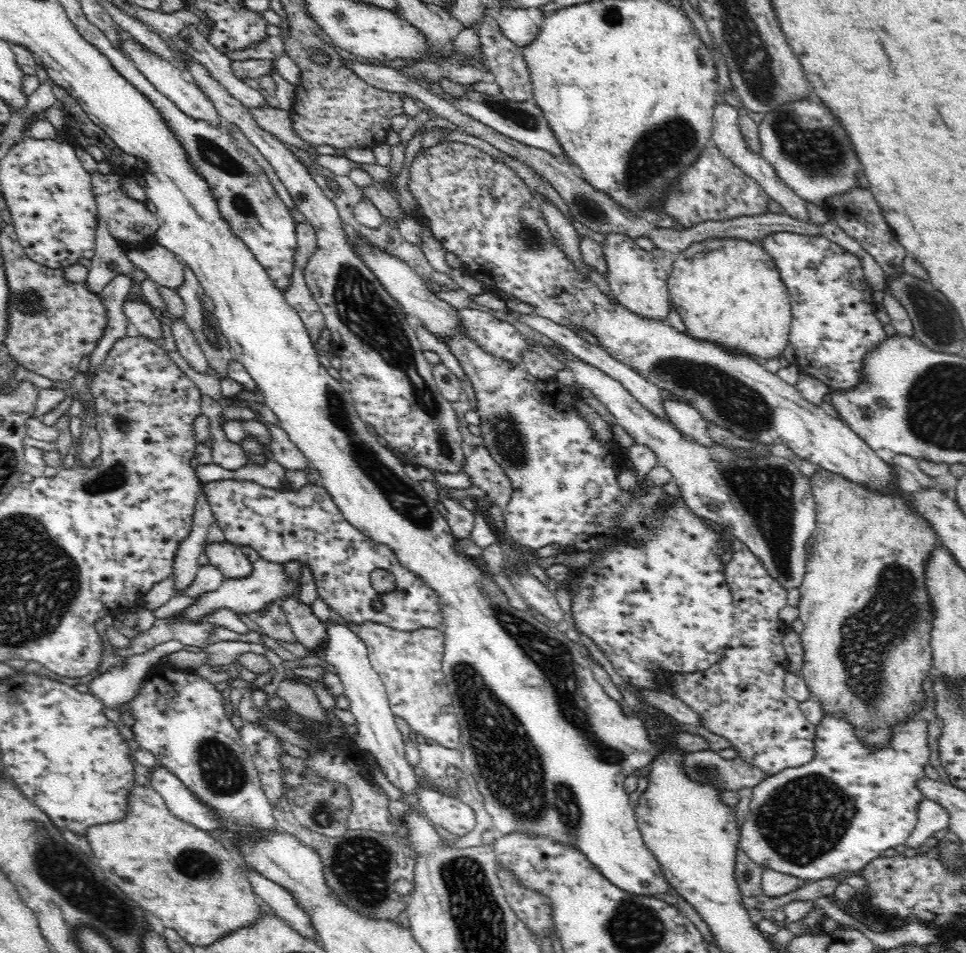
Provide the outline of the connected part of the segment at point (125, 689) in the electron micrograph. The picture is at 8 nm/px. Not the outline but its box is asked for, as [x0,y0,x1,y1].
[89,639,184,709]

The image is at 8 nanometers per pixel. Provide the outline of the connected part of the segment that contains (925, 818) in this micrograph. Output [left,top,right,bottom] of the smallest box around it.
[910,797,949,838]

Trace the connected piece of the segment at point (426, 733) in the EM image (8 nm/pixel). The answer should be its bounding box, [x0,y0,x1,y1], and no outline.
[352,623,460,749]

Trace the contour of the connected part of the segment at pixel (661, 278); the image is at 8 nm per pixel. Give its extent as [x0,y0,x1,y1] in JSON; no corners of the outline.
[600,233,671,320]

